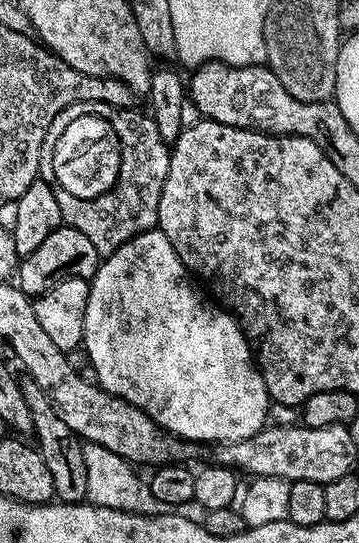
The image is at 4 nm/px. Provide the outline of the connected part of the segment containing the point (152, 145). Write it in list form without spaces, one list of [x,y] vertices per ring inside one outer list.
[[[82,102],[73,104],[57,112],[57,116],[53,116],[53,124],[49,124],[49,132],[45,132],[45,140],[41,140],[38,181],[53,188],[53,196],[57,200],[57,208],[61,208],[64,223],[77,228],[77,232],[82,232],[93,243],[93,248],[97,248],[100,256],[106,256],[117,252],[121,244],[158,227],[161,188],[169,172],[171,151],[169,143],[161,140],[161,132],[150,113],[138,114],[135,108],[108,109],[105,117],[116,130],[120,142],[119,178],[111,190],[97,196],[96,199],[77,199],[72,193],[67,192],[54,176],[54,145],[71,121],[77,120],[82,114],[92,113],[92,110],[92,103]]]

